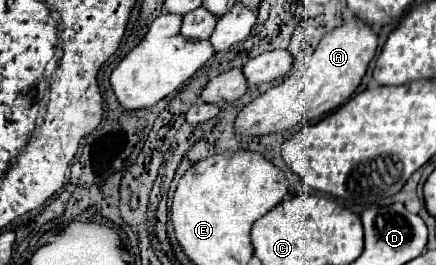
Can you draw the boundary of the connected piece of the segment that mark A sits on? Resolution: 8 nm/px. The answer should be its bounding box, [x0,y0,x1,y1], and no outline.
[233,17,377,137]

